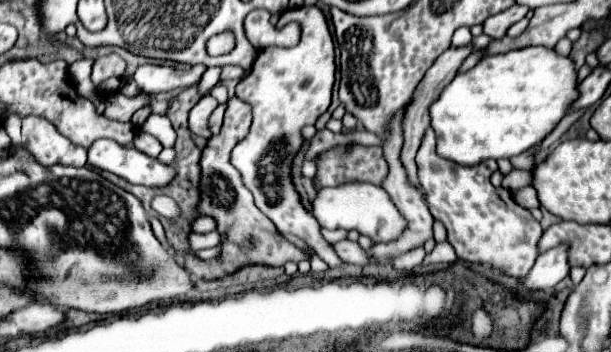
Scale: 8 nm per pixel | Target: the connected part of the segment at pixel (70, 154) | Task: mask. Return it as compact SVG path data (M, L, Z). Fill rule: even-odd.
M34 114L22 118L22 146L44 166L86 166L86 148L66 140L46 118Z

